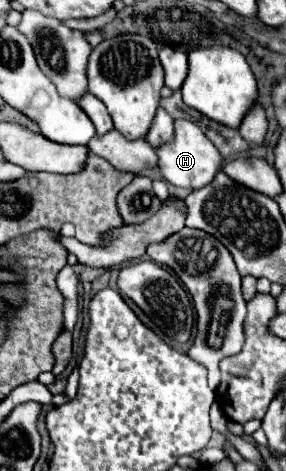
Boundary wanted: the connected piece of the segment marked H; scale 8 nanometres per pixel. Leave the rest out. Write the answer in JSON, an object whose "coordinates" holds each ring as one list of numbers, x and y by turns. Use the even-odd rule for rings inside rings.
{"coordinates":[[176,120,176,138,172,144,158,148,158,168,162,172,162,178,174,186,180,188,188,188,188,190,200,190,204,186,208,186,216,172,220,170,224,158,218,152,218,148,204,136,204,132,188,120]]}

